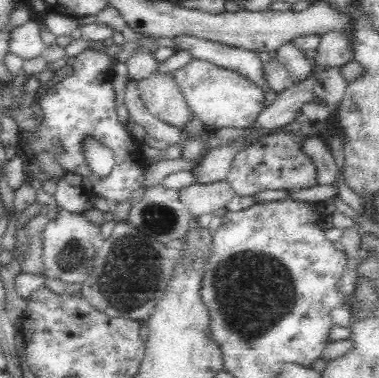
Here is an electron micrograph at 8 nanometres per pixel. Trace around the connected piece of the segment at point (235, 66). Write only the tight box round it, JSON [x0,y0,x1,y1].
[172,34,269,91]

